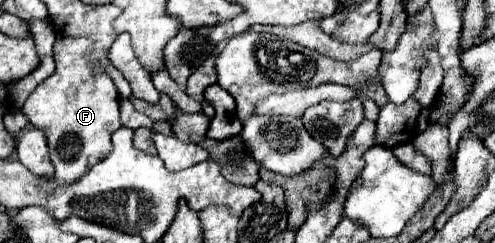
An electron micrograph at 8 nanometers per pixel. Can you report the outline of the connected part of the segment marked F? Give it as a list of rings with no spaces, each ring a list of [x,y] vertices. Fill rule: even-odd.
[[[60,36],[54,44],[56,70],[28,96],[20,112],[28,120],[46,132],[50,158],[54,164],[54,176],[60,184],[86,174],[96,162],[104,160],[112,152],[110,136],[122,128],[118,118],[118,90],[110,76],[100,68],[98,62],[90,60],[92,40]]]

